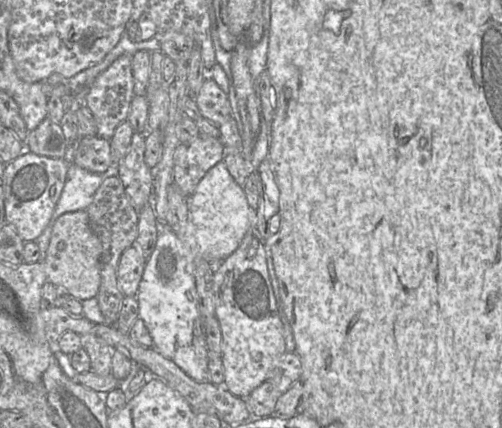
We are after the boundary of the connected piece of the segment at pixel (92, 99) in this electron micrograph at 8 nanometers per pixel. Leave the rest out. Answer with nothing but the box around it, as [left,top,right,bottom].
[85,55,135,140]

